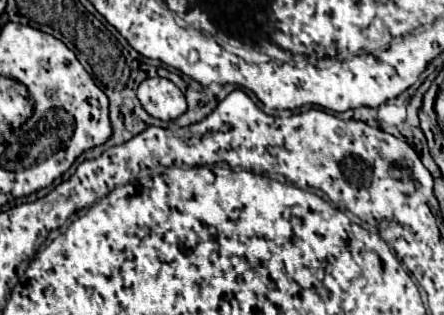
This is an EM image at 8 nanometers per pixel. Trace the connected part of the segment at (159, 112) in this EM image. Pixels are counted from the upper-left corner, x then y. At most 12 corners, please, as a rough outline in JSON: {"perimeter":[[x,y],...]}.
{"perimeter":[[149,77],[137,97],[149,115],[171,121],[187,111],[183,93]]}

